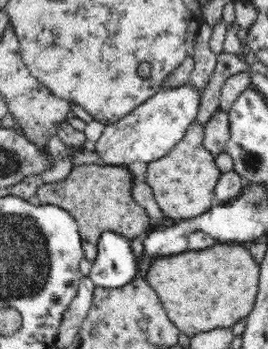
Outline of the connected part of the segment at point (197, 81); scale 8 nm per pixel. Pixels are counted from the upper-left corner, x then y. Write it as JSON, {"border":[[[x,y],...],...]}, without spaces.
{"border":[[[201,25],[197,37],[193,39],[193,59],[195,59],[195,69],[191,73],[191,85],[195,89],[199,89],[199,93],[205,91],[205,87],[209,85],[213,71],[217,67],[217,55],[211,51],[209,41],[211,41],[213,29],[209,25]]]}

